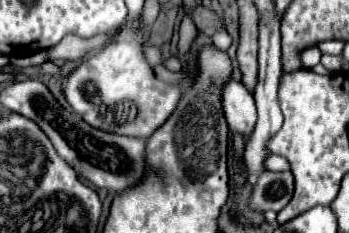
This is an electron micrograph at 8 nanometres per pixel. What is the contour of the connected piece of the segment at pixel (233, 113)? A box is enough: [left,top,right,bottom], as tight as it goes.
[222,79,256,137]

